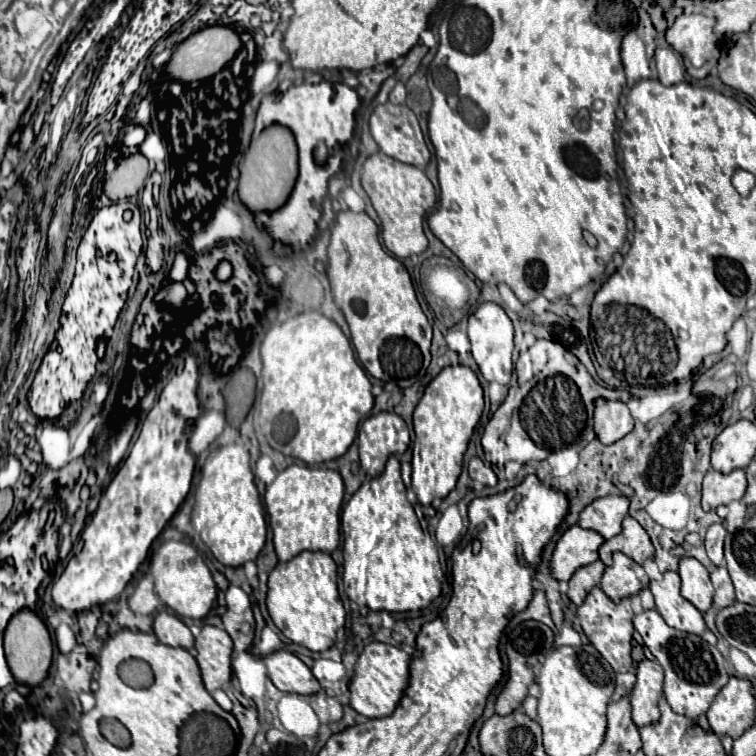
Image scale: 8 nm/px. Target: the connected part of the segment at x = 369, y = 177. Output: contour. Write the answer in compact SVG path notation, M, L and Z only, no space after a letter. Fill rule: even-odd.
M378 151L364 161L362 187L382 221L382 241L386 249L400 259L420 255L428 247L428 239L424 235L424 216L434 209L437 202L435 189L424 171Z

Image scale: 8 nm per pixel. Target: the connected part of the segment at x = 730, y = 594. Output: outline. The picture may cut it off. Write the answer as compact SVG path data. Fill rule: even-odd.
M718 565L712 573L710 573L710 579L712 579L712 585L716 589L716 595L714 595L714 605L718 609L724 609L724 607L730 607L734 601L736 601L736 595L734 595L734 587L732 587L732 581L728 577L728 571L724 565Z

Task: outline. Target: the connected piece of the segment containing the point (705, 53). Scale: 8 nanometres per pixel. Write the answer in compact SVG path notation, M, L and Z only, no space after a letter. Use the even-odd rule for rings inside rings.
M680 15L666 31L666 41L682 57L686 57L684 66L693 79L704 79L718 63L720 49L712 27L714 17Z

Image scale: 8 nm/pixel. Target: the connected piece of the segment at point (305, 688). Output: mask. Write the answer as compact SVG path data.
M276 651L264 659L268 669L268 677L272 683L286 693L300 693L310 695L320 691L320 685L312 671L290 651Z

